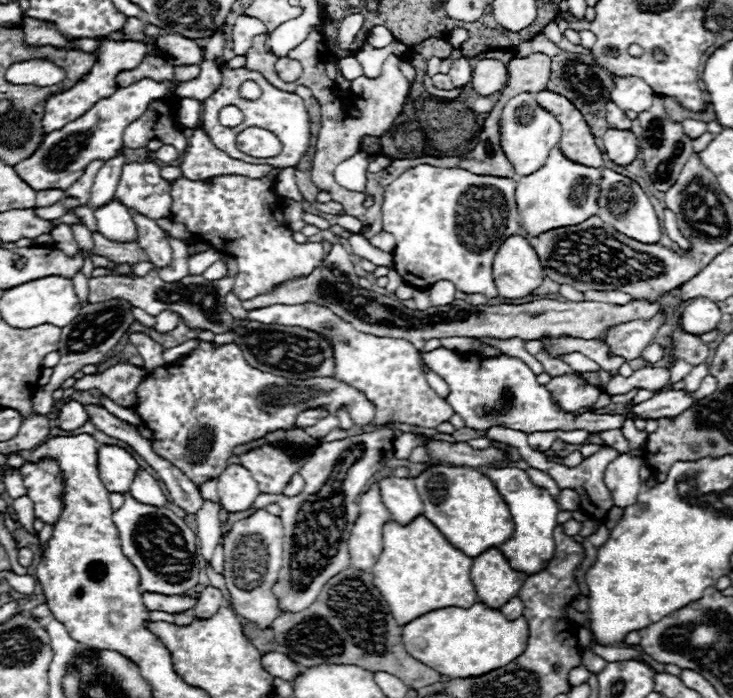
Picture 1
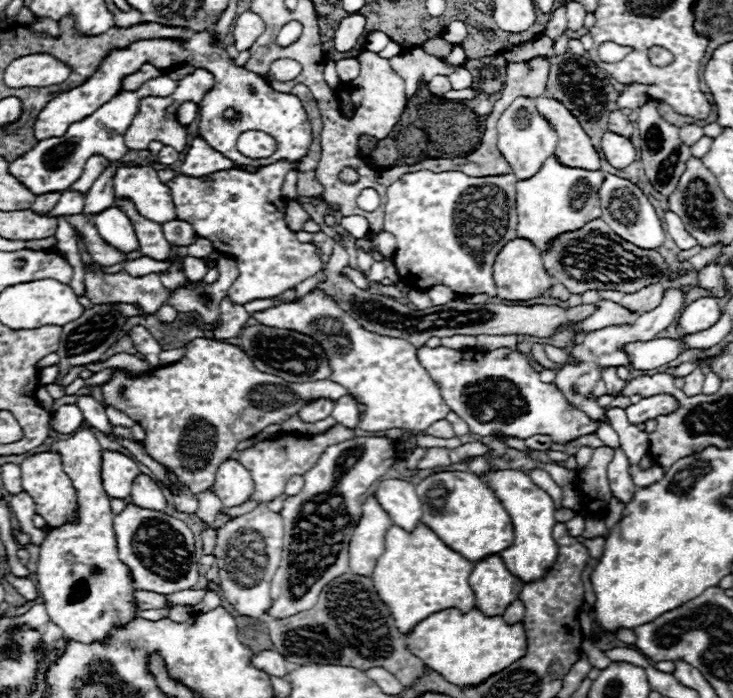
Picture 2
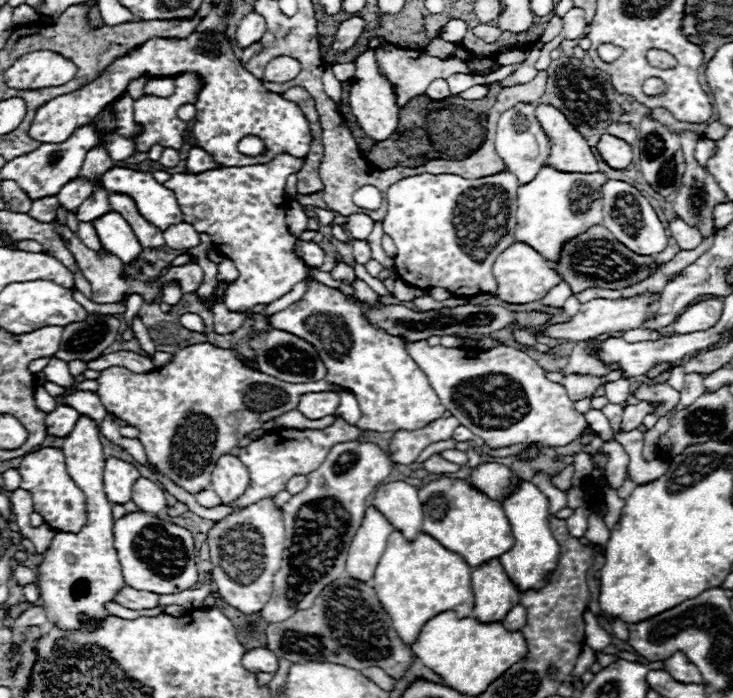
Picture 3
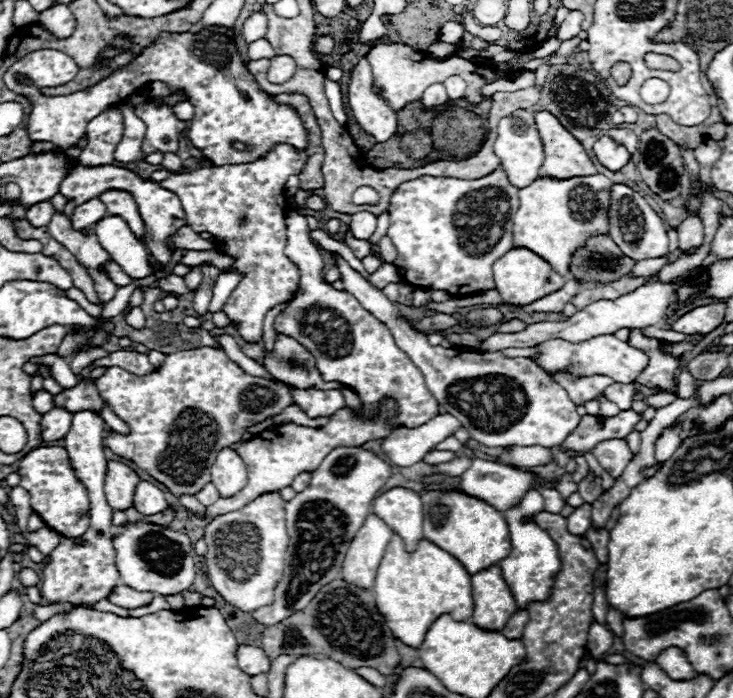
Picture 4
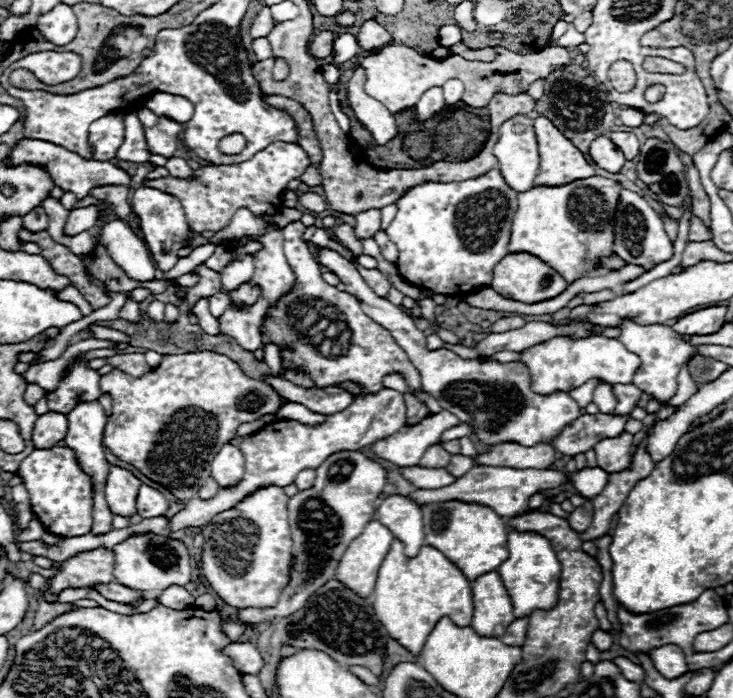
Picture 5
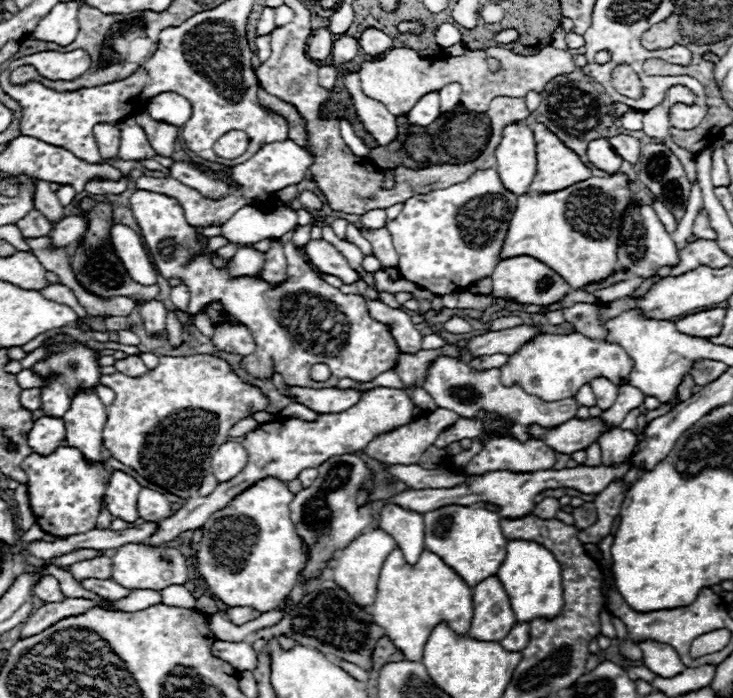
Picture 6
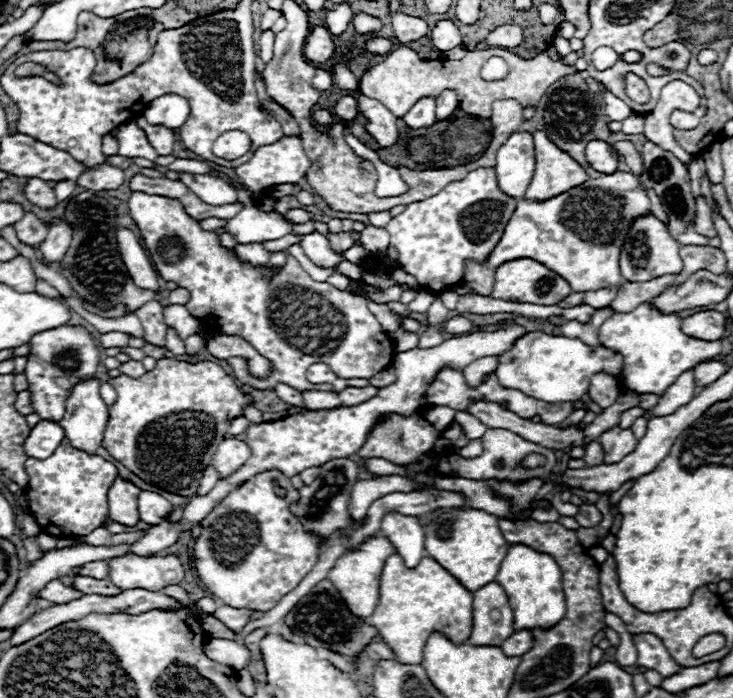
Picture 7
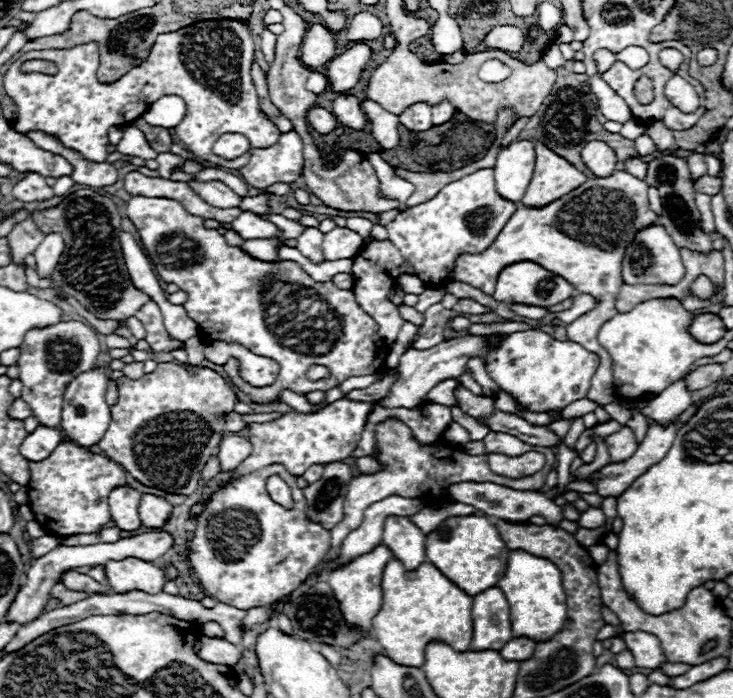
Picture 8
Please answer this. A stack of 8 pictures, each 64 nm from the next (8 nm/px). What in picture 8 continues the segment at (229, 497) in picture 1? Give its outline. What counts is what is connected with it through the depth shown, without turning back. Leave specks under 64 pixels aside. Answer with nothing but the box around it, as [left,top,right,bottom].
[216,434,252,472]

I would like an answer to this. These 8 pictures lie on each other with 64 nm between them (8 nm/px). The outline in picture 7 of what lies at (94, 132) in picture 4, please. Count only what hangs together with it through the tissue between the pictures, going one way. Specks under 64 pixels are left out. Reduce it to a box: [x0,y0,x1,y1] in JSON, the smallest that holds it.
[102,132,118,156]

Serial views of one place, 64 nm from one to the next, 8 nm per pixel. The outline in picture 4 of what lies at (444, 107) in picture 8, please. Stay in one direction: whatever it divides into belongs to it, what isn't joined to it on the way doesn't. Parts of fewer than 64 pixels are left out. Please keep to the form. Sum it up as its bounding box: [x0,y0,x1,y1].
[444,76,466,100]

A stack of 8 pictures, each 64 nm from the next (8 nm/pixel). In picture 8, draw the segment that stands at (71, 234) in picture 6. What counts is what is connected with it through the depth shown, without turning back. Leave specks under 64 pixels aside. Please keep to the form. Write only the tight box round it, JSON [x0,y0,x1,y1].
[34,234,66,276]

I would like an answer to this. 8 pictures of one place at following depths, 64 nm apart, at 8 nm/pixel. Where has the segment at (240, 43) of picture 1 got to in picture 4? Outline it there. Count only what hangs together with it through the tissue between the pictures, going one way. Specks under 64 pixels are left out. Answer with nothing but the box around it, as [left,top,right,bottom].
[242,12,268,44]

